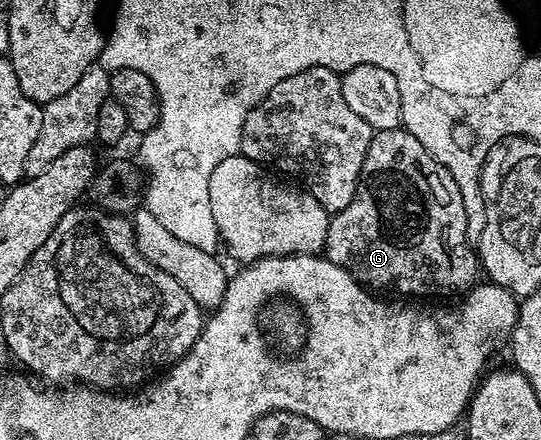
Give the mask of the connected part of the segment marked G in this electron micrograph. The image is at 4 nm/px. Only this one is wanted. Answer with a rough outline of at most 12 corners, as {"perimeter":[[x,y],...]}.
{"perimeter":[[374,131],[323,255],[405,298],[474,287],[463,194]]}

